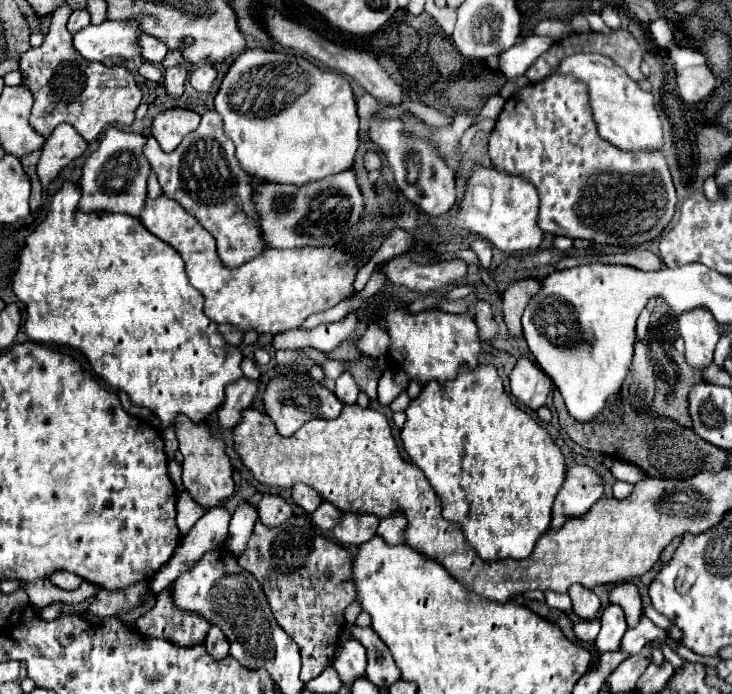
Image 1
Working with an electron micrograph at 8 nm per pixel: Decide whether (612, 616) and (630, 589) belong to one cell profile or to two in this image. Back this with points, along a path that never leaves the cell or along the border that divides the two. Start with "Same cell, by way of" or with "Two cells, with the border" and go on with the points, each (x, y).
Two cells, with the border (609, 604), (615, 604), (622, 608), (622, 610), (624, 611), (624, 616), (628, 625), (628, 629)

